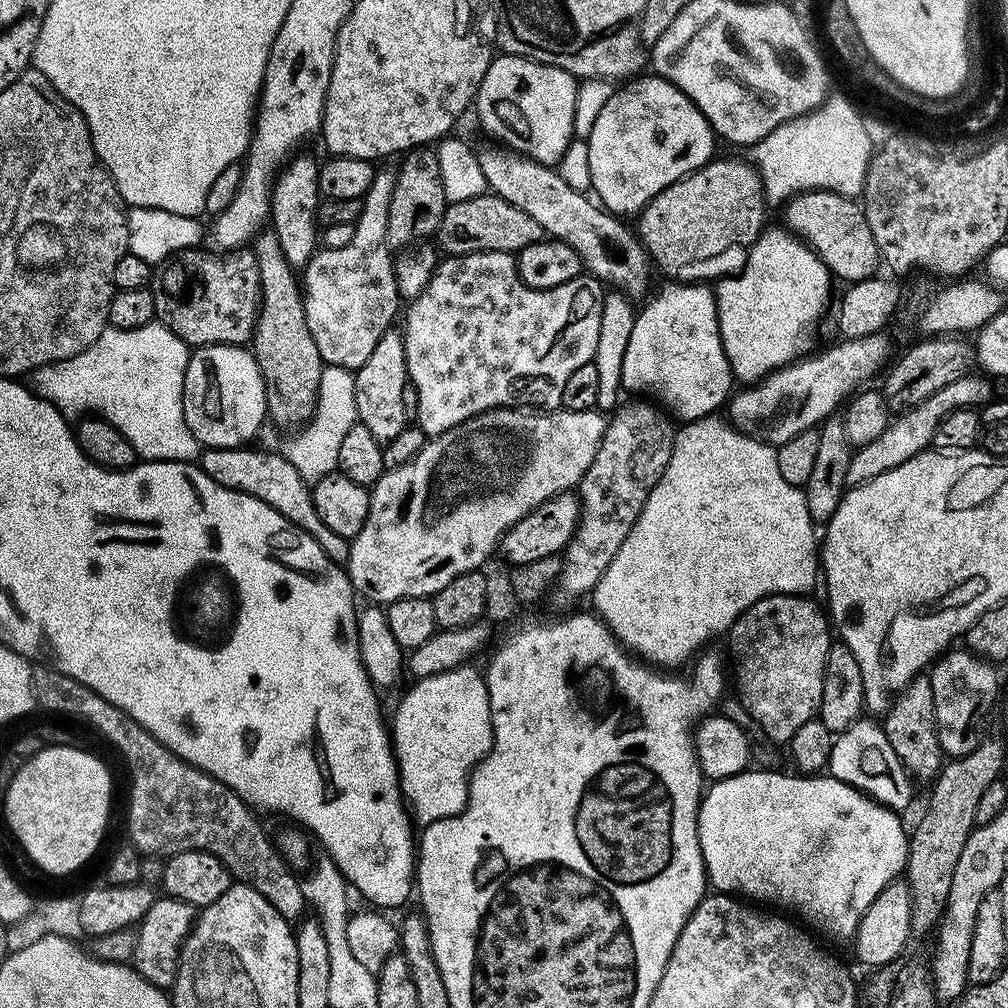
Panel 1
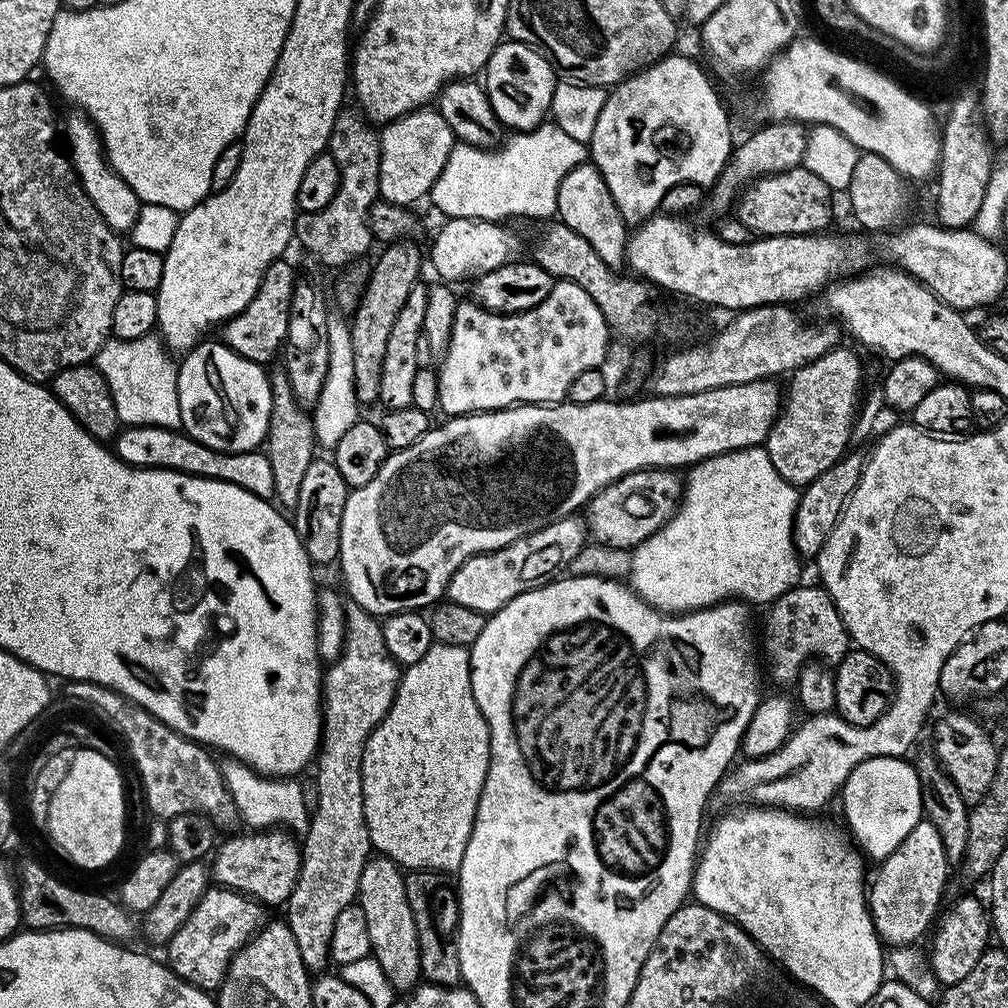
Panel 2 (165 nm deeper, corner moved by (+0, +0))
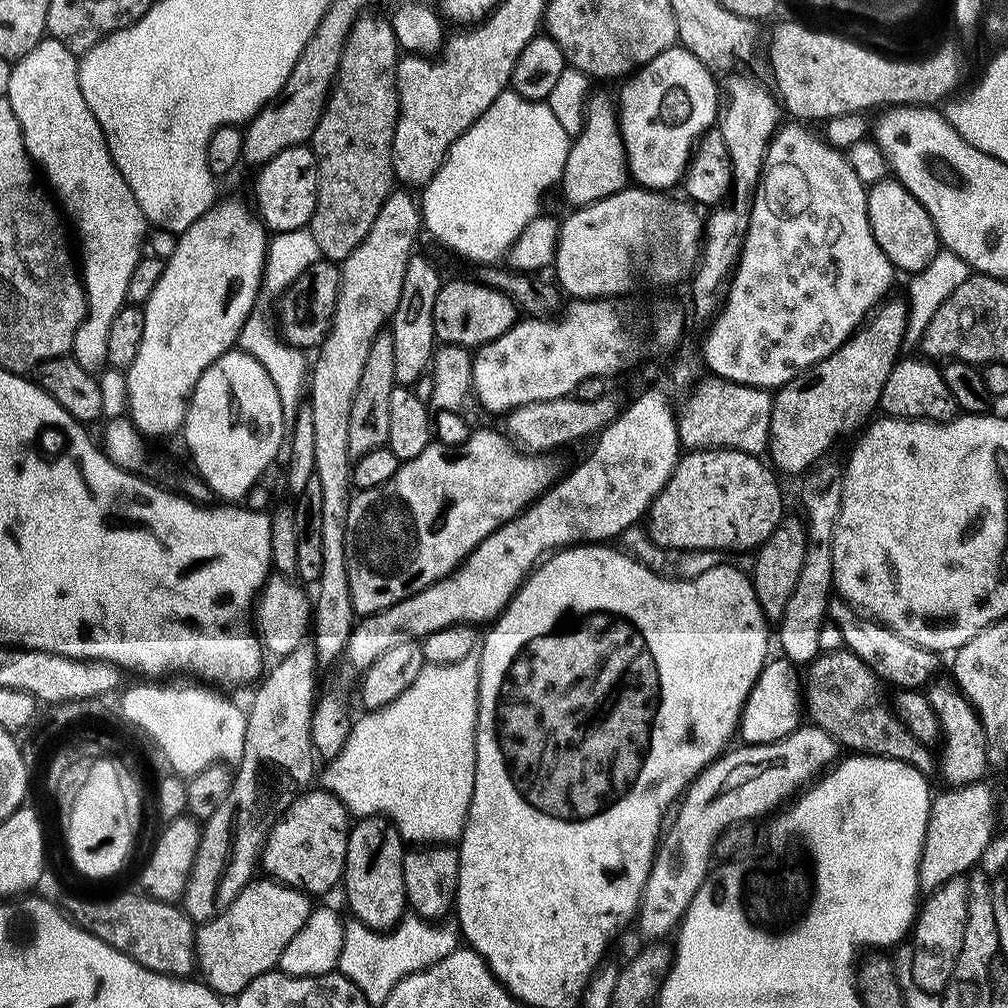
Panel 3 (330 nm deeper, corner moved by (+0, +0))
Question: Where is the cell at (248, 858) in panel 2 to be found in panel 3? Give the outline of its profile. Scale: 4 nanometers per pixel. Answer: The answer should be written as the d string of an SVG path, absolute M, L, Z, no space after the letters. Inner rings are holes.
M309 790L284 811L268 832L262 868L273 880L313 897L328 892L344 879L350 813L333 792ZM316 791L316 792L315 792ZM313 892L313 893L312 893Z

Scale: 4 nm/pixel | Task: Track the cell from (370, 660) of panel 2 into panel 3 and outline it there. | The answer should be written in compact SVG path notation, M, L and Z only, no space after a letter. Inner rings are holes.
M394 190L382 202L370 234L339 265L340 289L336 292L334 318L326 338L318 346L316 361L310 364L310 381L306 386L306 406L314 420L315 476L322 486L322 574L315 581L314 625L316 659L321 665L335 665L344 655L344 647L354 627L354 613L350 598L350 580L346 562L346 518L350 503L350 477L353 456L350 454L350 410L354 393L362 379L362 369L374 338L385 331L398 298L402 294L402 278L406 278L408 257L413 255L416 235L422 232L422 213L417 197Z

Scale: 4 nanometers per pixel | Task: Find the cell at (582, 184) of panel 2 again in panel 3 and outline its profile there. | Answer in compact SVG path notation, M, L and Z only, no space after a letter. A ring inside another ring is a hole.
M593 91L587 97L586 111L584 114L583 128L568 145L568 157L564 174L560 177L559 187L564 188L564 196L569 200L569 205L579 206L582 204L593 204L602 198L610 198L610 194L618 194L629 183L630 173L628 171L628 159L620 133L620 121L614 100L604 92Z

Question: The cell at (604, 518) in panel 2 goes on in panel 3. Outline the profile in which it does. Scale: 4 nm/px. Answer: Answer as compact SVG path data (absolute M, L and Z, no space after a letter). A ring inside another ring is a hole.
M729 448L685 451L677 460L668 484L653 498L652 505L648 507L646 527L650 538L654 538L654 542L666 550L688 548L684 550L695 550L700 554L724 552L727 548L733 548L736 552L759 548L786 516L784 496L780 493L779 482L776 481L777 473L760 460L763 459L759 455Z

